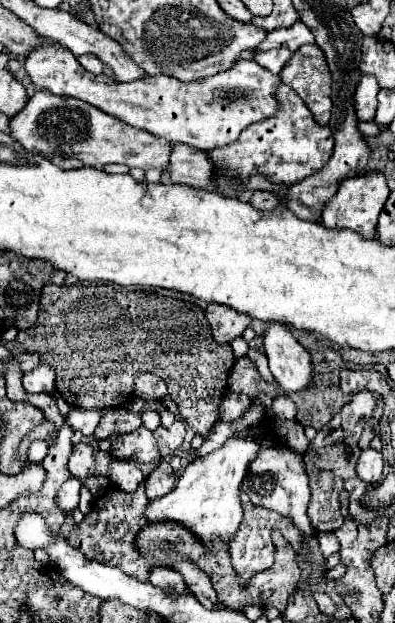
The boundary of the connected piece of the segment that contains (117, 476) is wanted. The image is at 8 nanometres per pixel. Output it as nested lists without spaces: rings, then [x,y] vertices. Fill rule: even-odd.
[[[111,459],[111,483],[115,483],[119,489],[133,493],[139,483],[143,481],[143,475],[139,471],[139,467],[133,461],[119,461],[119,459]]]

